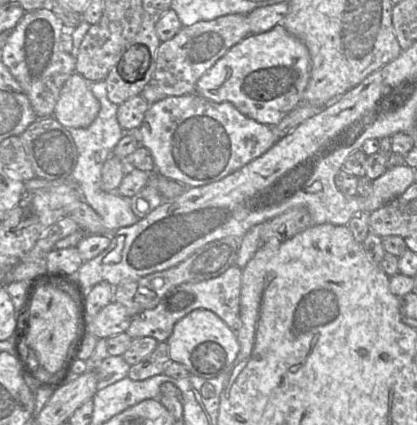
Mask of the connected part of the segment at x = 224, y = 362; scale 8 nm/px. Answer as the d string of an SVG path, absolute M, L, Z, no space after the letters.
M199 308L180 319L167 339L170 359L182 364L192 375L212 378L228 371L235 362L240 345L236 332L214 312Z

